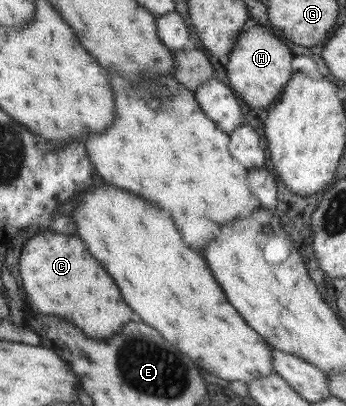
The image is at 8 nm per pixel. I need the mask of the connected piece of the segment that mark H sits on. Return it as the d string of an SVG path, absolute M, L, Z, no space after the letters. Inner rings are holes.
M264 26L241 30L235 46L227 56L229 60L225 70L230 81L230 88L234 96L244 101L251 109L268 109L294 73L290 66L292 54Z

